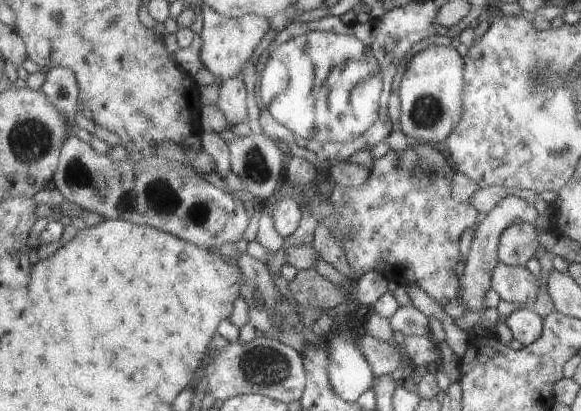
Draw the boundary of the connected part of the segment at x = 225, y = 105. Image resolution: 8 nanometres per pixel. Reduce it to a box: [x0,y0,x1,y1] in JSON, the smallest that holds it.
[218,76,250,124]

